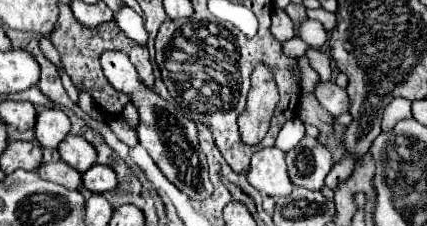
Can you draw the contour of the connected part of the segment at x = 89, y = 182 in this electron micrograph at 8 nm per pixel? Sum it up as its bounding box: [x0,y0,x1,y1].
[83,165,119,193]

